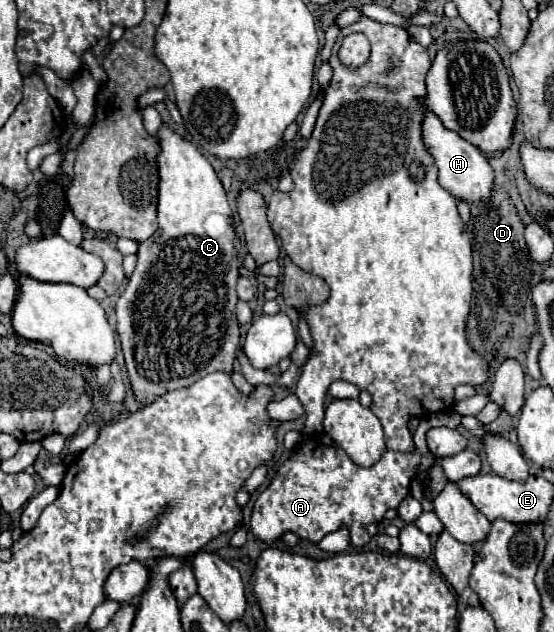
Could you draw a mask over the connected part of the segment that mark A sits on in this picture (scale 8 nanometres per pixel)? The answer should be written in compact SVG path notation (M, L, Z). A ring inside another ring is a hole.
M318 432L306 436L296 448L296 456L280 466L270 486L258 496L250 518L250 530L260 542L274 544L286 532L310 542L320 542L326 534L348 528L350 546L362 548L372 538L366 526L382 522L386 510L396 508L402 498L410 494L412 480L432 464L434 456L430 452L424 456L414 448L412 452L388 450L374 466L362 468L354 464L328 434ZM304 472L308 472L308 478Z

